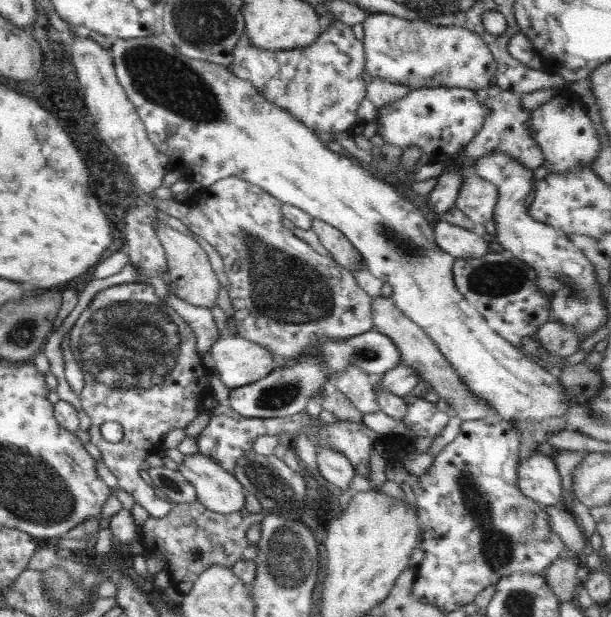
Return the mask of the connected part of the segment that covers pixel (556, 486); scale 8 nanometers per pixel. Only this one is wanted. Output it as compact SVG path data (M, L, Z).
M535 452L532 456L519 461L517 468L518 488L532 500L546 505L559 505L561 496L566 495L562 490L560 473L551 455Z

